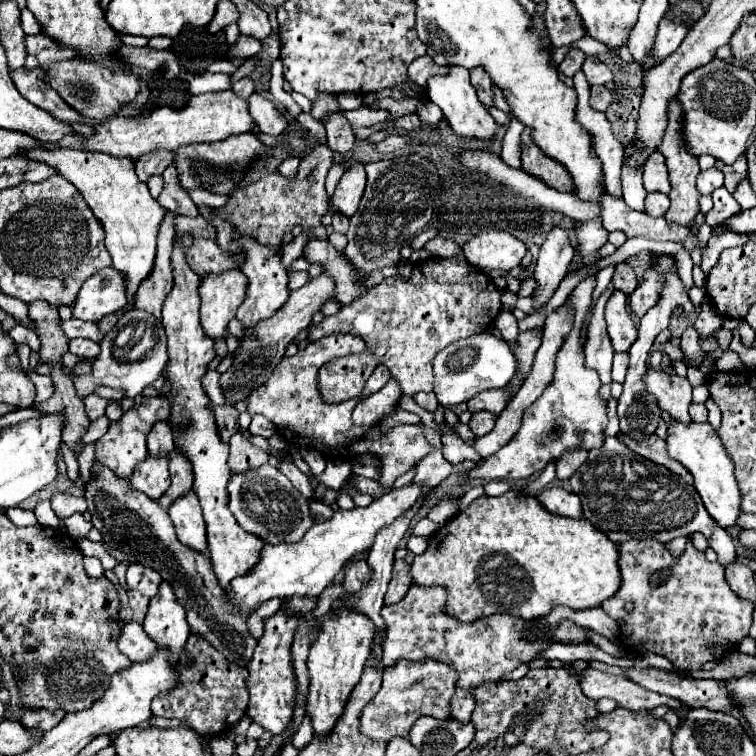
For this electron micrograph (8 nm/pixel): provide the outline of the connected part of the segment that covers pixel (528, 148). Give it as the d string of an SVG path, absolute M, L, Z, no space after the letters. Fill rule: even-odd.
M526 127L522 133L522 169L528 169L528 173L534 173L534 177L548 181L548 185L556 189L562 189L568 193L576 191L576 185L568 169L556 159L548 157L542 149L538 149L538 145L534 145L530 127Z

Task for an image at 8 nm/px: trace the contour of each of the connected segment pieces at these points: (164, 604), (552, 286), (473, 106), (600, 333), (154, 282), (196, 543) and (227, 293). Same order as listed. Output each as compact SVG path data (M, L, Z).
M160 583L158 593L150 599L150 609L144 619L144 631L158 643L168 645L172 653L182 653L190 637L186 609L178 603L172 585Z
M554 227L542 245L534 267L534 279L538 281L538 289L534 291L534 297L538 301L536 309L546 305L548 299L554 295L560 281L566 277L574 253L576 249L570 243L568 231L562 227Z
M448 65L448 75L434 75L428 79L426 85L428 97L442 109L442 113L448 117L450 127L462 135L462 137L478 137L478 139L492 139L496 131L496 123L492 115L486 111L486 107L480 103L476 89L472 89L470 83L470 71L460 65Z
M610 285L598 299L592 319L590 319L590 327L588 327L588 341L584 345L584 357L586 357L586 367L588 369L596 369L600 375L600 383L608 385L612 383L612 355L614 349L608 341L608 333L606 333L606 321L604 321L604 305L608 301L608 293L614 287Z
M176 211L166 213L160 225L160 231L158 231L158 247L156 247L156 259L154 259L152 273L140 283L136 297L134 297L134 307L152 313L156 319L160 319L162 303L172 289L170 253L172 253L172 241L176 235L176 229L174 229L176 217L178 217Z
M190 491L188 495L180 497L168 509L168 515L176 527L178 541L198 553L208 553L206 541L206 521L198 503L198 497Z
M238 269L220 275L208 275L200 283L200 323L210 339L226 339L228 323L238 305L246 299L248 281Z

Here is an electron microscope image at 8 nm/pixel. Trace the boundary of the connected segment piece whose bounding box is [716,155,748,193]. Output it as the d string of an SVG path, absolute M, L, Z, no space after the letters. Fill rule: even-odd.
M742 155L740 159L736 159L732 165L724 165L722 161L716 161L716 167L724 173L724 177L726 177L726 181L724 181L724 187L732 193L734 189L736 189L736 185L742 181L742 179L746 179L746 175L748 175L748 165L746 165L746 157Z

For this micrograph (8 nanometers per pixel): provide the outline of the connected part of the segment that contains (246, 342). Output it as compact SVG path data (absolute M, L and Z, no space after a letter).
M324 271L322 275L310 279L304 287L292 291L288 301L284 303L284 309L280 309L280 313L274 313L272 321L264 321L264 325L260 325L260 329L256 329L256 333L244 335L242 353L234 355L232 367L226 373L222 373L222 379L220 379L228 405L234 405L236 401L244 401L248 397L248 393L252 389L256 389L256 385L260 385L268 379L268 373L272 373L272 369L284 357L288 343L300 333L300 329L304 329L312 323L312 317L322 309L322 305L326 301L330 301L334 297L334 293L336 293L336 283Z

